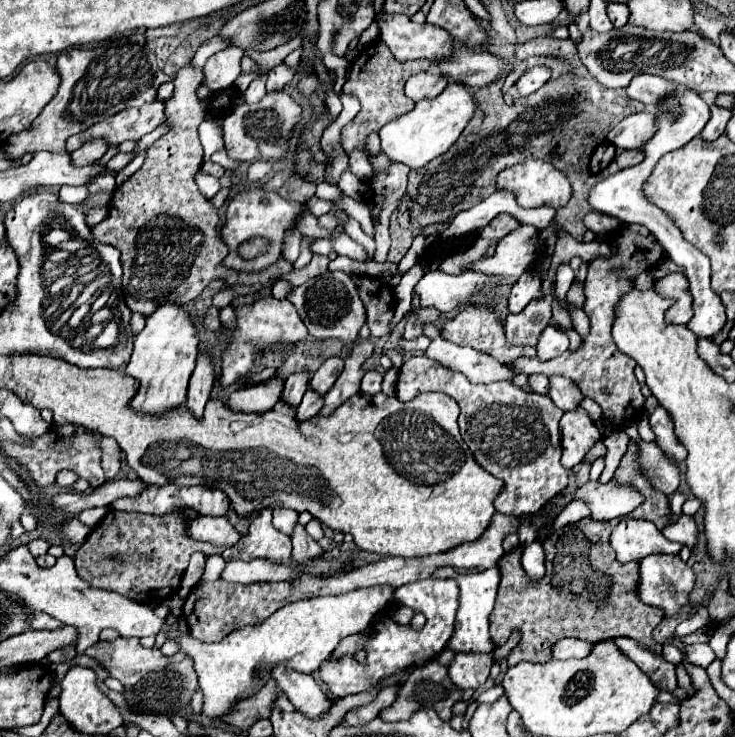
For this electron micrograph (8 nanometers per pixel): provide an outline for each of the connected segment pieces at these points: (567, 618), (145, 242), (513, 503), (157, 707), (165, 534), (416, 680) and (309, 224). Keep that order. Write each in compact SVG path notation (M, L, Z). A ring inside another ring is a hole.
M585 517L555 531L555 535L543 541L547 575L539 581L529 579L523 571L519 563L522 547L501 557L501 583L489 621L491 639L497 647L507 643L511 633L521 633L521 641L507 657L509 667L521 661L549 661L551 645L561 637L577 637L589 643L613 637L633 637L655 653L661 653L661 645L651 639L651 631L659 625L665 613L637 599L635 585L639 579L639 565L637 561L627 565L617 563L609 543L611 529L615 529L615 521L595 521L593 517Z
M185 65L173 79L175 91L171 99L165 101L165 113L167 121L165 125L169 131L159 137L145 153L145 161L139 171L135 171L123 185L119 185L113 191L111 203L109 203L109 215L105 221L95 225L91 229L93 237L101 243L111 243L121 251L121 263L123 263L123 299L127 307L133 313L141 313L143 317L149 317L159 305L173 303L173 305L187 305L195 297L201 295L201 291L213 281L223 279L229 287L241 285L245 279L245 273L229 271L221 265L221 259L229 253L227 245L217 237L219 217L217 209L201 195L201 191L195 185L195 171L203 163L203 149L199 143L197 127L205 119L207 109L201 107L201 101L195 93L197 85L203 81L203 71Z
M413 355L409 357L401 369L399 369L399 383L397 383L397 397L401 401L411 401L419 393L425 391L441 391L449 397L453 397L459 407L461 407L461 437L475 455L475 461L487 469L491 475L499 477L505 481L505 489L495 501L495 509L499 513L507 515L525 515L525 513L535 513L539 511L551 497L555 497L559 491L567 487L567 479L571 469L561 465L561 431L559 431L559 421L563 411L557 409L547 395L537 395L529 393L525 389L519 389L511 381L495 381L495 383L471 383L463 373L451 371L437 361L431 361L427 355Z
M117 637L115 641L97 641L85 651L89 657L95 657L103 663L111 677L117 677L123 685L123 697L129 703L133 713L141 715L165 715L179 713L189 705L191 695L197 691L197 673L195 663L185 657L185 653L175 653L171 657L163 655L159 649L145 649L137 637Z
M111 511L107 519L99 523L91 531L87 541L79 547L75 555L75 569L79 577L83 577L83 581L87 581L89 585L105 591L115 591L137 603L147 603L147 599L167 599L177 591L195 551L212 555L221 554L226 549L187 537L189 523L191 517L185 517L181 513L155 517L143 513Z
M429 661L427 665L423 665L417 671L413 671L413 677L409 677L409 681L405 681L405 683L399 685L397 699L393 701L391 707L381 709L379 717L383 721L405 721L407 717L411 717L419 709L433 709L433 711L437 711L437 715L443 721L449 721L453 717L453 713L451 713L453 703L469 699L467 695L469 695L467 691L459 691L457 687L453 687L453 683L451 683L451 679L447 675L447 667L439 665L437 661Z
M305 211L303 215L301 215L301 219L299 219L299 227L297 227L303 235L307 235L307 237L327 237L329 233L325 231L325 229L321 229L319 225L317 225L317 217L315 215L311 215L311 211Z

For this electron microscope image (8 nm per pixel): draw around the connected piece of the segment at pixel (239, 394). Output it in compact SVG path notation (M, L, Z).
M269 379L265 383L241 387L231 393L227 405L237 413L267 413L279 401L283 379Z

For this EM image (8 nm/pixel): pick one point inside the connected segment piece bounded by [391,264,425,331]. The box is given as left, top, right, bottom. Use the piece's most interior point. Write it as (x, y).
(403, 292)

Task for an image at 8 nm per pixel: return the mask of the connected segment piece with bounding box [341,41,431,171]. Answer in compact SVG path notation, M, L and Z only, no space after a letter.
M373 41L369 45L365 45L361 49L361 53L351 61L351 67L349 67L349 77L343 85L343 91L345 93L353 93L359 97L361 101L361 111L357 113L357 117L347 123L343 127L343 133L341 133L341 145L345 145L345 151L351 153L355 149L363 151L369 159L369 163L377 169L377 171L383 171L383 169L389 169L391 167L391 159L381 151L377 155L369 155L367 153L367 137L371 133L377 133L387 121L393 121L405 113L409 113L413 107L415 107L415 101L411 101L405 93L403 93L403 85L405 81L419 73L419 71L425 71L431 63L429 61L395 61L391 57L391 51L387 49L387 45L383 45L383 41Z

